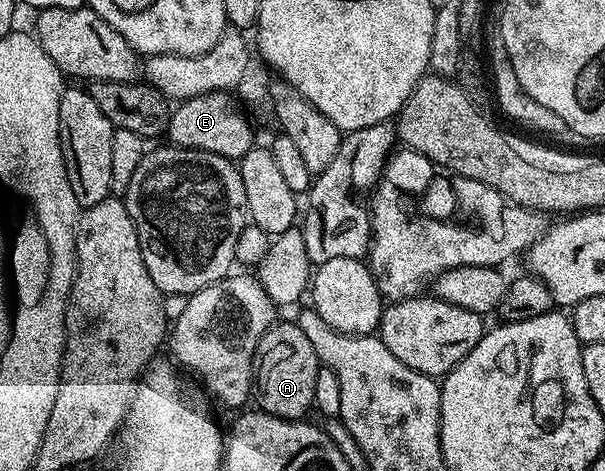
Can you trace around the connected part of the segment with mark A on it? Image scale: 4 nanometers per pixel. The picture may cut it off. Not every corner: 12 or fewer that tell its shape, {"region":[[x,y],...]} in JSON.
{"region":[[296,320],[261,336],[256,408],[285,421],[314,408],[322,368]]}

